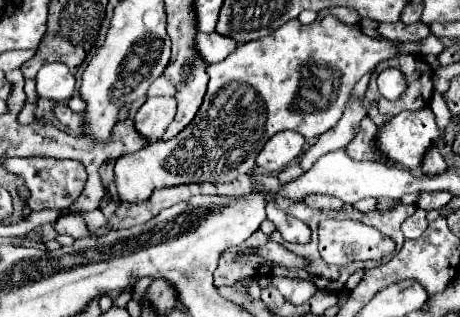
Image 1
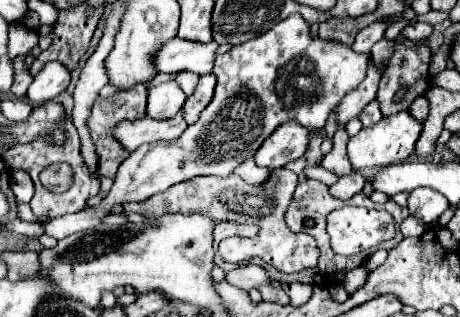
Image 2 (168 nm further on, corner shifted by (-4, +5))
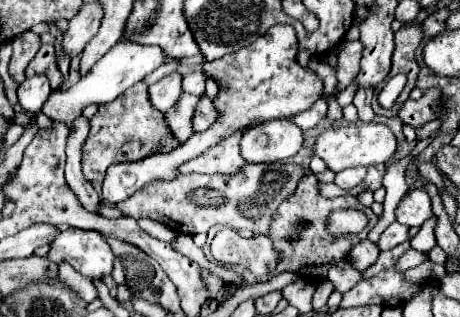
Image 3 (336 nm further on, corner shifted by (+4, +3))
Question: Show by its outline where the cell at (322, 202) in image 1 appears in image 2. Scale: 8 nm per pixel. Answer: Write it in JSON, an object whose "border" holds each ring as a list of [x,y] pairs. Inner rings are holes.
{"border":[[[352,173],[348,177],[340,177],[338,183],[330,187],[330,193],[336,199],[350,199],[354,193],[362,191],[364,183],[366,183],[366,179],[362,177],[362,173]]]}

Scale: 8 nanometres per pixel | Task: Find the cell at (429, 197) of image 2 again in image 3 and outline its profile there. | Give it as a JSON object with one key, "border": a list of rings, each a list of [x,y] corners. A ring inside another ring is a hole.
{"border":[[[410,189],[396,207],[396,221],[408,227],[420,227],[426,219],[432,217],[430,195],[426,189]]]}

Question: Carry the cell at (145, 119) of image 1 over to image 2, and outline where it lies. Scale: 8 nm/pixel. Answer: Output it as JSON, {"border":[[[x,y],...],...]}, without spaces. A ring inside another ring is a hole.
{"border":[[[166,81],[156,87],[150,87],[148,93],[148,117],[168,119],[174,117],[186,101],[184,91],[176,81]]]}

